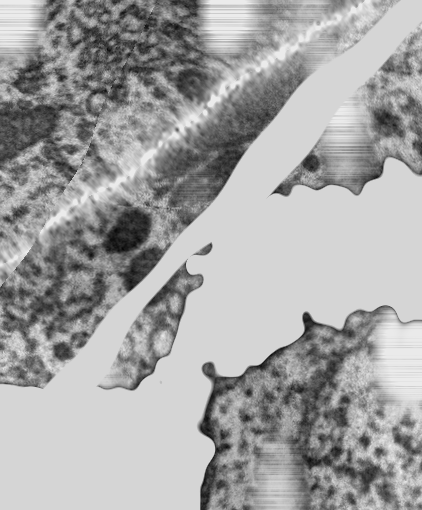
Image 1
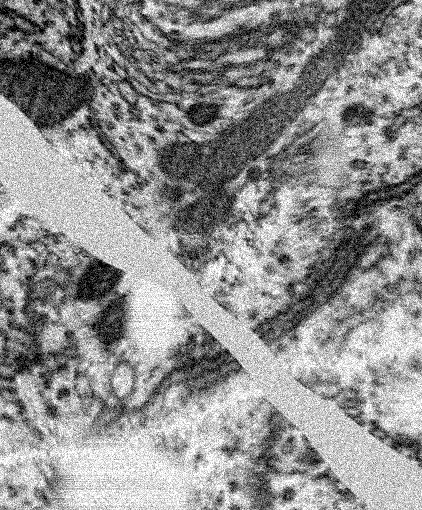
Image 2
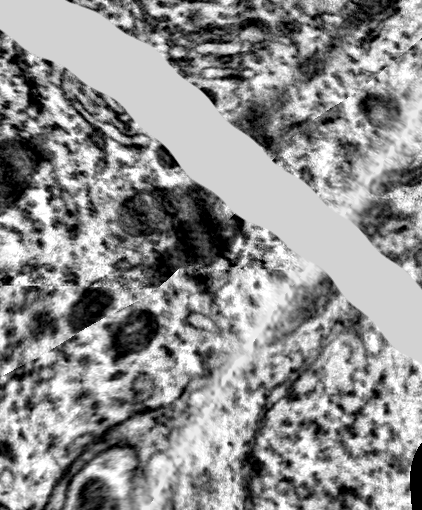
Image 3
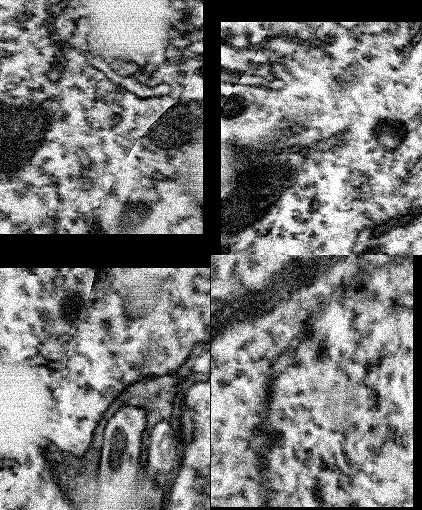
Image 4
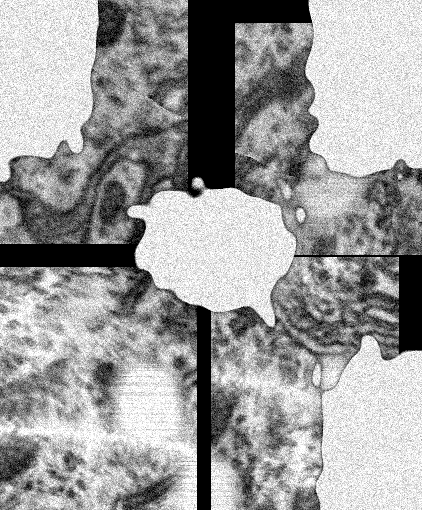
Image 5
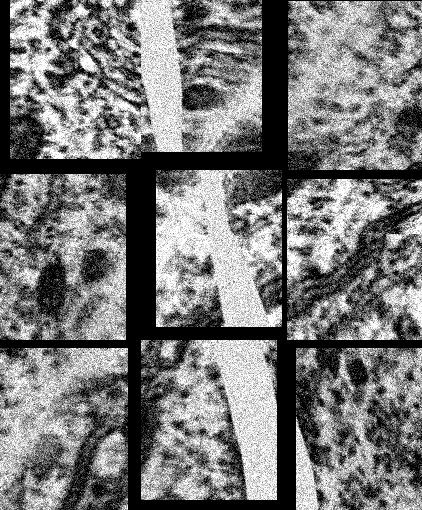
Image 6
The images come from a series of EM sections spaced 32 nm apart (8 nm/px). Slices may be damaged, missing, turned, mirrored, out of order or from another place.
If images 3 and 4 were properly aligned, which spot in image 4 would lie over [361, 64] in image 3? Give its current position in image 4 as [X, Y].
[401, 71]

